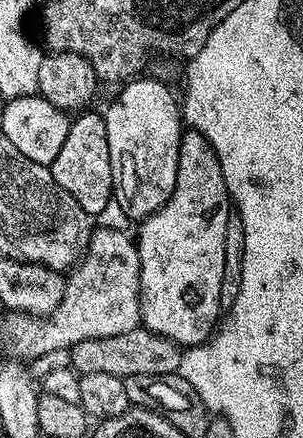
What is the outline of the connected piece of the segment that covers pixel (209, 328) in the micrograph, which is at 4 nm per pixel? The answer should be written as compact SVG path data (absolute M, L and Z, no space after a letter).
M185 130L180 137L174 193L162 209L139 224L140 236L134 239L140 258L143 326L181 348L207 344L217 330L229 214L230 196L212 146L198 132Z

